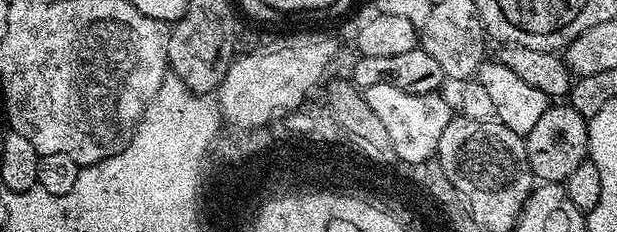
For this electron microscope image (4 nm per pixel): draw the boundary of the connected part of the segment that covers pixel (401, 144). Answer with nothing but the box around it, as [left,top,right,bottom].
[369,83,455,161]

